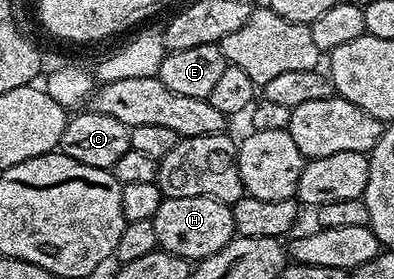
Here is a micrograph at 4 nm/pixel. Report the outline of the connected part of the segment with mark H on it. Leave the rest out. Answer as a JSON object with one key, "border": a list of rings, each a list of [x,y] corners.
{"border":[[[212,197],[163,198],[153,221],[159,248],[191,261],[212,257],[212,253],[224,249],[224,245],[228,245],[236,235],[231,204],[222,203]]]}

